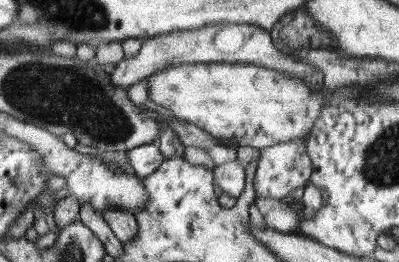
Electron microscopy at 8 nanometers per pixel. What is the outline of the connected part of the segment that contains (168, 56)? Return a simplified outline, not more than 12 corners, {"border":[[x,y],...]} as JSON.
{"border":[[227,22],[144,39],[114,67],[129,88],[187,63],[245,63],[309,79],[315,67],[259,26]]}

